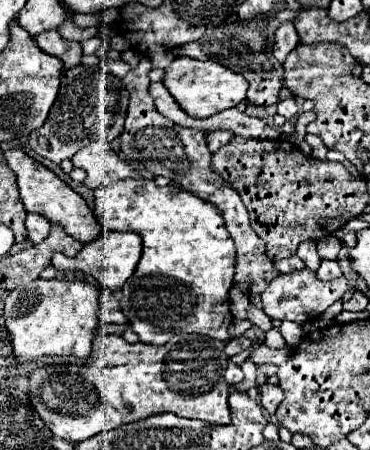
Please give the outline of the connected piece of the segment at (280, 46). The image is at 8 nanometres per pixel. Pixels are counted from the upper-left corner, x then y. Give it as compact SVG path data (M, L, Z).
M283 23L281 27L277 27L275 31L275 43L273 43L273 55L277 61L285 61L285 57L297 47L299 39L297 39L297 31L293 27L293 23Z

